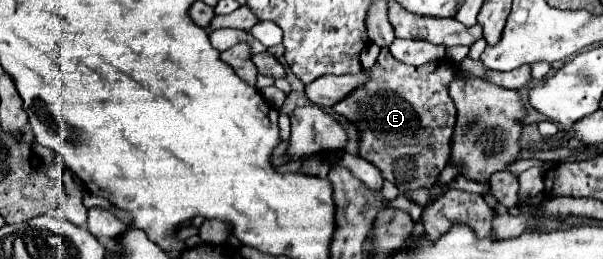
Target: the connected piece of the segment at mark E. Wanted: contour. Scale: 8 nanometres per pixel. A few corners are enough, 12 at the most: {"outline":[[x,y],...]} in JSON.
{"outline":[[383,48],[333,106],[359,156],[401,192],[439,189],[457,110],[449,58],[407,66]]}

